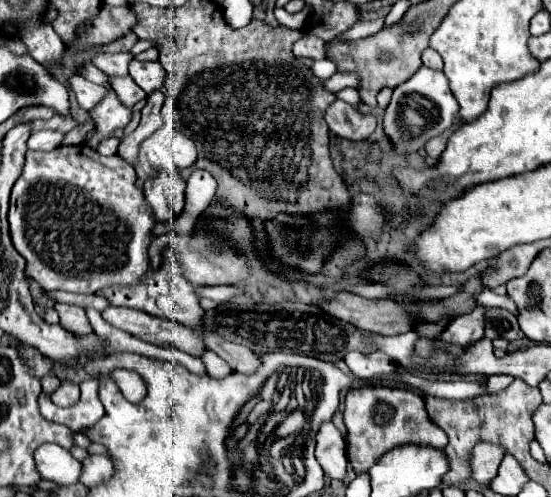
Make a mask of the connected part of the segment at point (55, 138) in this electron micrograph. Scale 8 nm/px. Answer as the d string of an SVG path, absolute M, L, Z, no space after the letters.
M39 130L33 132L33 136L27 142L27 148L31 150L55 150L57 146L63 144L65 134L59 130Z

